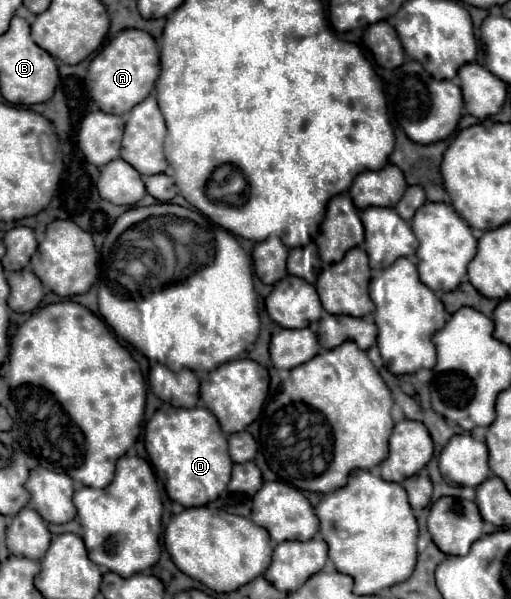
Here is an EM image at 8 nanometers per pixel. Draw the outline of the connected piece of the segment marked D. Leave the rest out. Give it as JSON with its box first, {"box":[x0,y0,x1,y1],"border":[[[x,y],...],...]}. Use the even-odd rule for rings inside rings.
{"box":[144,404,232,508],"border":[[[164,404],[146,424],[144,446],[168,496],[184,508],[214,502],[230,482],[232,460],[226,434],[220,430],[216,416],[208,408],[174,408]]]}

